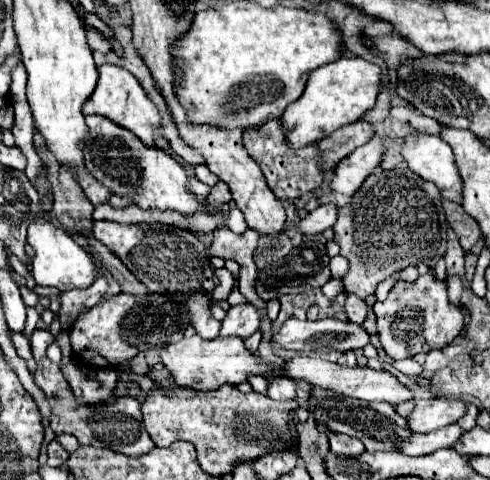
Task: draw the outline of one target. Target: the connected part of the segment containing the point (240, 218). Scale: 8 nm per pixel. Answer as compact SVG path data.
M237 207L231 208L229 210L226 227L237 234L242 234L244 233L244 231L246 231L246 229L248 229L248 225L246 223L244 215Z

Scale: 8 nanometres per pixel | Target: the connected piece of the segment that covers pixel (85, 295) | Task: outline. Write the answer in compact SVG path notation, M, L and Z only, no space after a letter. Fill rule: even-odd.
M98 275L96 281L88 287L88 289L70 289L64 291L60 297L62 309L60 309L60 323L66 329L68 325L72 325L74 317L80 313L80 309L88 309L90 305L96 305L98 299L104 297L104 293L108 291L108 279L104 275Z

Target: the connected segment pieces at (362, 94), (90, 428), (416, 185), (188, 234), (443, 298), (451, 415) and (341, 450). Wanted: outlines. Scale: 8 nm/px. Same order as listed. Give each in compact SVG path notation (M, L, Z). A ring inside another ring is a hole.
M340 57L338 61L316 69L314 73L310 73L302 97L292 103L292 109L286 109L282 115L288 143L298 149L312 141L324 139L344 125L360 121L362 115L376 103L380 89L380 67L362 57Z
M35 329L30 343L32 343L32 355L38 365L34 371L34 381L40 389L44 389L44 393L50 399L50 407L52 407L50 427L54 433L70 433L80 441L80 445L106 447L116 453L124 453L128 457L140 457L140 455L146 455L154 449L154 443L148 437L144 423L142 423L142 411L140 411L138 399L114 397L112 401L106 401L106 403L92 403L92 405L78 403L72 389L62 379L58 365L46 357L46 347L54 343L52 333L47 329Z
M378 167L354 193L352 203L338 211L334 225L334 241L340 245L340 255L350 261L350 269L342 277L346 291L364 299L396 269L408 265L432 269L446 251L446 229L440 191L434 183L422 181L410 169L384 171ZM398 259L402 259L402 263L394 263Z
M96 221L92 233L122 259L122 263L148 287L150 293L180 295L184 299L190 325L202 339L214 339L220 333L220 321L216 321L210 313L216 275L210 265L208 247L198 233L164 223L122 225L112 221Z
M434 271L420 275L414 283L398 281L384 301L374 303L374 315L378 319L382 347L392 359L406 359L416 353L428 353L430 349L442 349L450 345L466 325L462 307L450 303L446 281L438 279Z
M432 397L416 401L412 415L408 417L410 429L414 433L430 433L434 429L458 423L466 415L466 401Z
M332 433L332 435L328 435L328 439L330 439L330 451L336 453L336 455L356 457L356 455L364 453L364 445L356 437L348 437L348 435L342 435L342 433Z

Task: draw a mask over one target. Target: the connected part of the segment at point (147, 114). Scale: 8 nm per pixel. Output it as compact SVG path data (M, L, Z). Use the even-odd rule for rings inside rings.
M102 65L102 67L98 67L98 73L100 73L98 85L96 85L92 97L84 105L84 115L102 115L102 117L114 121L116 125L132 131L140 141L144 141L144 145L158 149L154 135L162 133L162 117L160 117L156 105L148 99L142 85L136 81L136 77L116 65Z

